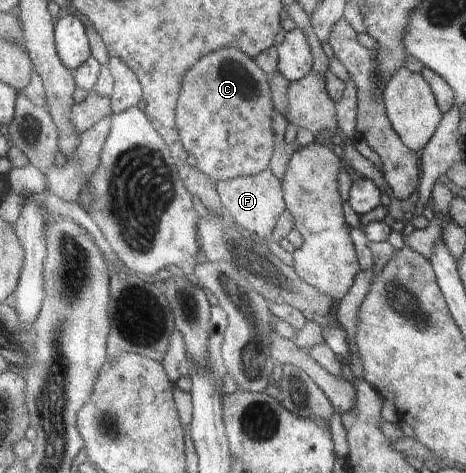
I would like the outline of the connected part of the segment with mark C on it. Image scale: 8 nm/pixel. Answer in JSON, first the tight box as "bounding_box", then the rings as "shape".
{"bounding_box":[176,49,276,182],"shape":[[[221,49],[203,57],[185,77],[185,93],[181,93],[181,105],[177,105],[176,121],[186,150],[196,158],[197,167],[215,182],[254,176],[270,167],[276,151],[275,114],[269,74],[249,54]]]}

